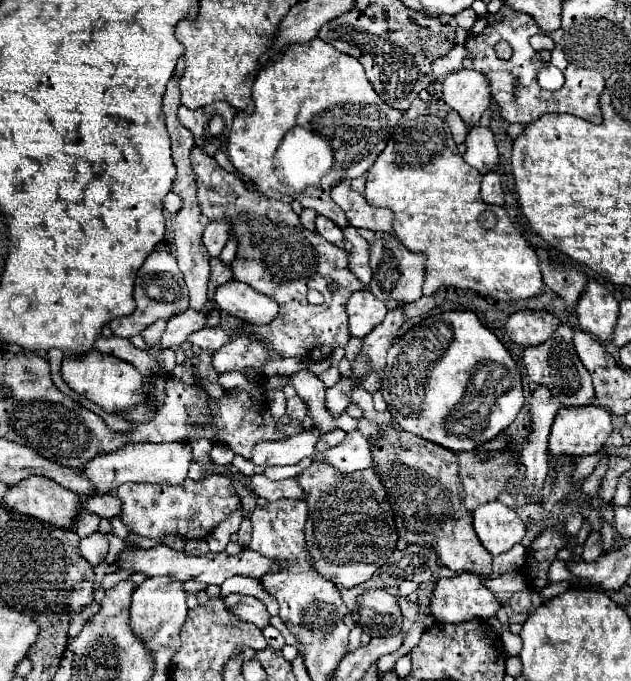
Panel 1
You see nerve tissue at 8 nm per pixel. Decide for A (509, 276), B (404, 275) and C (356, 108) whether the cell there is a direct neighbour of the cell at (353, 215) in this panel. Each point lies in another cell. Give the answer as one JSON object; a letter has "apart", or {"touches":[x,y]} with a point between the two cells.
{"A":{"touches":[377,207]},"B":{"touches":[384,232]},"C":{"touches":[336,203]}}

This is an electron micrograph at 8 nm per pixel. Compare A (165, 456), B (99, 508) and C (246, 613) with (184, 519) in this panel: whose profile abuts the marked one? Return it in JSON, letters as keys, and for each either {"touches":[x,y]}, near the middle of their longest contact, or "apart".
{"A":{"touches":[151,483]},"B":{"touches":[121,503]},"C":"apart"}

